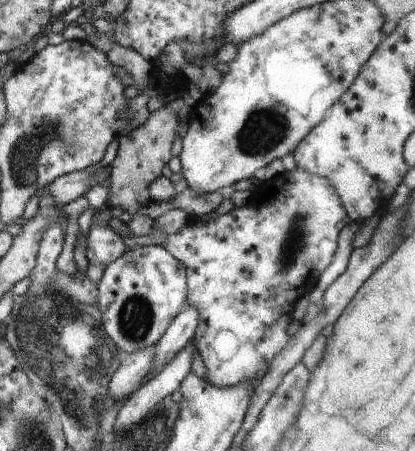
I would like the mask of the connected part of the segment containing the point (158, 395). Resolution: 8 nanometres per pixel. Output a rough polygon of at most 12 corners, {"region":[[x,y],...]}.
{"region":[[191,340],[160,373],[131,394],[113,433],[149,415],[192,372]]}

